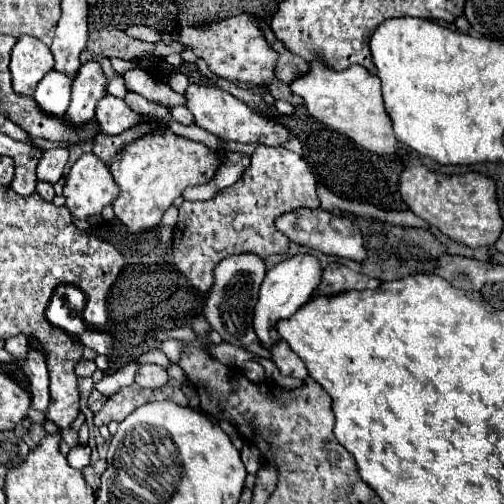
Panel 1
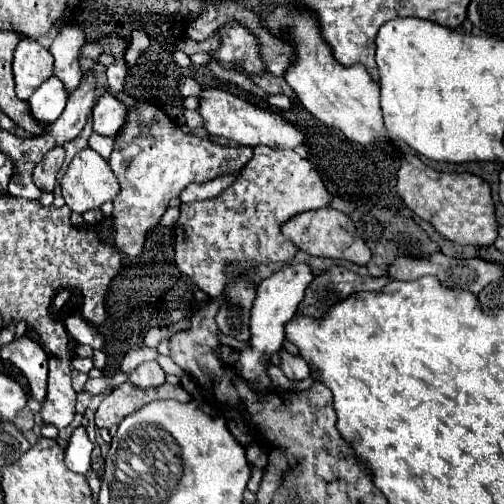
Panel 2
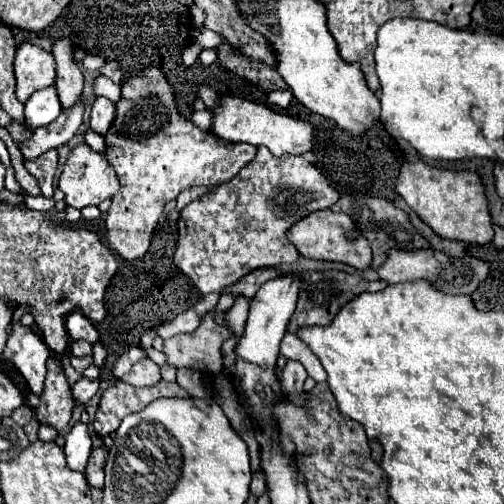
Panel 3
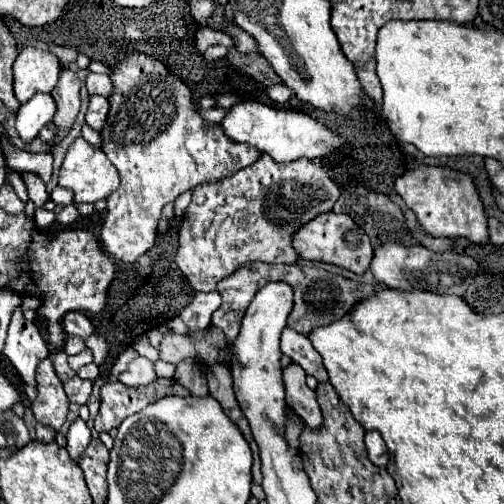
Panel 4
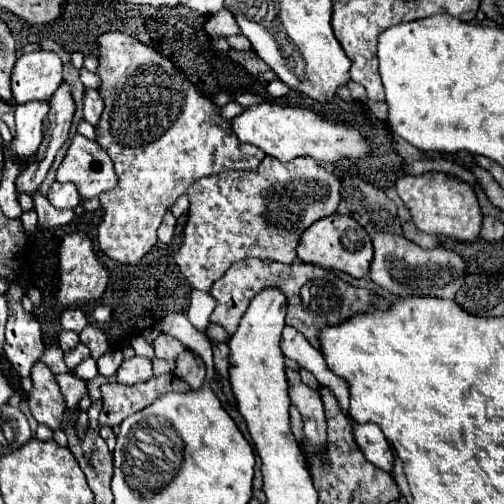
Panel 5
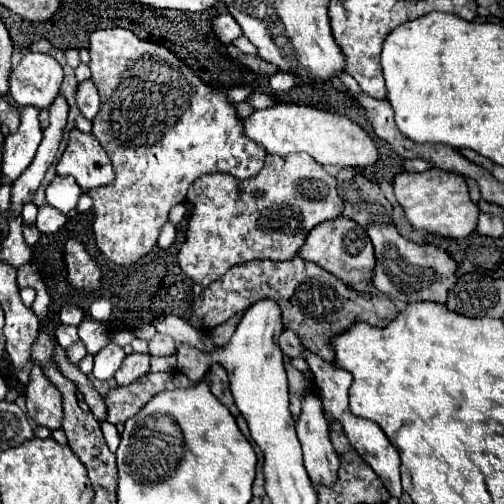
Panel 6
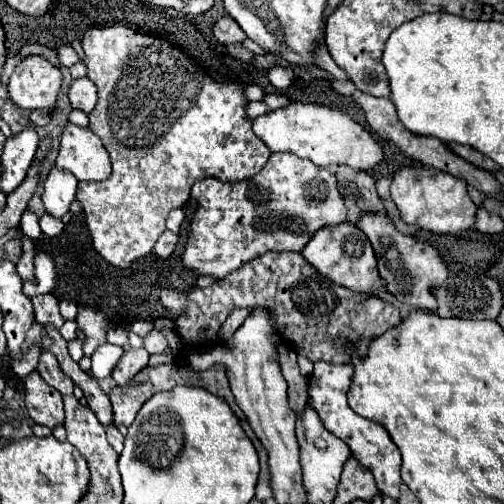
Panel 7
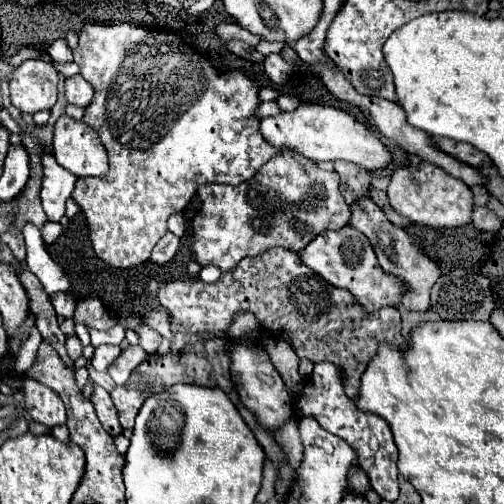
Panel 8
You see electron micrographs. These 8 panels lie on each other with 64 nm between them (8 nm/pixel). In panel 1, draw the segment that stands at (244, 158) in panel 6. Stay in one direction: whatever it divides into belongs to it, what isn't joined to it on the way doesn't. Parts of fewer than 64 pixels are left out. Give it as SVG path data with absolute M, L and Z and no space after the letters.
M170 130L164 134L146 134L140 140L124 146L114 156L110 172L114 182L120 186L120 196L112 206L119 222L128 228L126 241L133 244L142 230L158 226L172 202L182 196L186 188L208 184L214 178L218 166L220 160L216 152L208 150L200 142L176 136Z

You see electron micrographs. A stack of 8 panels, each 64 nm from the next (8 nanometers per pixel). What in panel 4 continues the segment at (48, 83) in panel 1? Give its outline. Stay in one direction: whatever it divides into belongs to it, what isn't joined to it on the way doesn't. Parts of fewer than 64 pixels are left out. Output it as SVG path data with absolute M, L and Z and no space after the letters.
M36 94L28 102L24 102L16 114L16 128L22 136L22 140L30 142L36 138L38 130L44 124L50 124L56 114L56 102L52 100L52 94Z

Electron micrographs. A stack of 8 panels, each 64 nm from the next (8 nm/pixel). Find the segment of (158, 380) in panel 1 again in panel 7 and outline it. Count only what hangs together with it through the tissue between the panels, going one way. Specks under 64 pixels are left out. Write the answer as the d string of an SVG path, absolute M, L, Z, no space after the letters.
M144 348L126 350L124 356L120 358L116 370L112 372L112 378L116 380L116 384L118 386L128 384L140 370L144 370L148 366L148 358L150 358L150 354Z

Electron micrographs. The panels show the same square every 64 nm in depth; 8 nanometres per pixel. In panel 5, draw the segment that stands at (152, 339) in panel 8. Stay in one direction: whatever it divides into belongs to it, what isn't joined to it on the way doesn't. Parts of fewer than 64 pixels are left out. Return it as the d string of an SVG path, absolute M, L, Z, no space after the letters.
M161 333L156 340L154 340L154 352L156 358L164 358L164 360L176 360L178 354L182 354L184 350L188 350L178 338L170 336L170 334Z

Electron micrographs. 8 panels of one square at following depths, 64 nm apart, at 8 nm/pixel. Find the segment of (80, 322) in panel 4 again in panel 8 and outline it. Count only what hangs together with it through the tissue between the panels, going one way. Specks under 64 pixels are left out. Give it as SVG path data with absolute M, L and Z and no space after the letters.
M56 292L50 296L52 300L52 306L56 310L58 316L64 316L64 318L72 318L74 316L74 308L76 308L76 300L64 292Z

